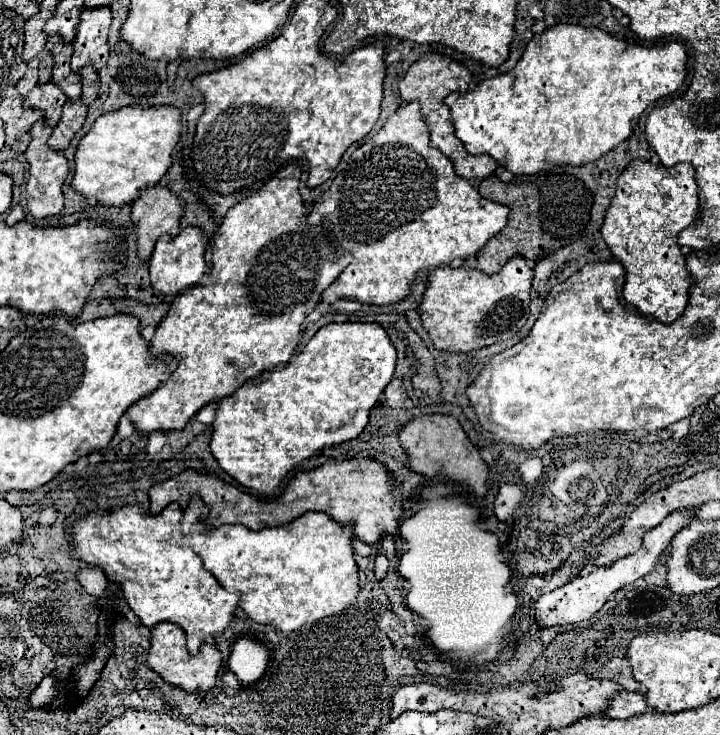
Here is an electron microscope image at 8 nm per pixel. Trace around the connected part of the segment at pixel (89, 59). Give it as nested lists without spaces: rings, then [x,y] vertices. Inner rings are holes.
[[[107,6],[85,10],[77,26],[77,36],[73,40],[73,58],[71,70],[79,72],[85,64],[93,64],[95,70],[101,70],[109,58],[107,32],[111,26],[111,12]]]

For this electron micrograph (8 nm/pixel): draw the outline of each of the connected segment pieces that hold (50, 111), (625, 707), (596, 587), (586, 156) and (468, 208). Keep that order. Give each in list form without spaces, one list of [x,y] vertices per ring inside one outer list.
[[[51,82],[43,86],[35,86],[31,94],[25,98],[25,108],[39,108],[45,114],[45,126],[55,126],[61,118],[61,108],[65,104],[65,94]]]
[[[619,692],[609,704],[611,706],[605,712],[605,716],[609,716],[609,718],[631,718],[635,714],[655,712],[647,704],[647,698],[641,692]]]
[[[695,508],[677,510],[677,512],[669,514],[657,528],[649,530],[649,532],[643,536],[643,546],[641,546],[635,554],[629,554],[629,556],[617,560],[615,564],[611,564],[611,566],[607,566],[607,568],[595,568],[595,570],[591,570],[589,574],[581,574],[581,576],[573,578],[571,582],[567,582],[565,586],[559,586],[559,588],[555,588],[553,592],[543,594],[543,596],[537,600],[537,604],[535,604],[537,624],[539,624],[539,626],[577,624],[577,622],[581,622],[581,620],[591,618],[597,610],[603,608],[603,604],[607,602],[607,598],[609,598],[615,590],[619,590],[619,588],[623,588],[623,586],[635,582],[637,578],[649,574],[651,570],[655,570],[657,562],[661,560],[661,556],[663,556],[663,554],[667,552],[667,548],[671,546],[671,538],[673,538],[679,530],[683,530],[693,518],[695,518]]]
[[[559,24],[533,38],[511,72],[485,80],[471,92],[449,94],[445,104],[451,110],[457,138],[469,154],[489,154],[515,176],[533,176],[553,166],[583,166],[595,162],[619,146],[631,136],[649,106],[655,106],[657,100],[681,88],[685,64],[685,46],[679,42],[665,46],[629,46],[599,28],[587,30],[575,24]]]
[[[407,102],[389,116],[373,138],[351,154],[349,164],[337,172],[331,188],[309,212],[309,224],[329,230],[337,246],[351,254],[351,264],[323,292],[321,302],[341,298],[377,306],[401,302],[411,294],[411,286],[421,270],[431,268],[431,264],[451,264],[453,260],[475,256],[507,224],[507,214],[507,206],[481,198],[465,178],[455,174],[451,160],[429,146],[429,130],[419,114],[419,102]]]

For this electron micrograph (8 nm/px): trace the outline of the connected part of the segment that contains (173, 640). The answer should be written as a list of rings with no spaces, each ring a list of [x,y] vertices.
[[[159,622],[155,626],[155,634],[151,638],[151,648],[149,648],[149,656],[147,656],[147,664],[151,670],[155,670],[165,682],[175,684],[187,692],[197,692],[201,696],[205,696],[207,692],[211,692],[215,688],[215,678],[217,678],[217,670],[221,666],[221,652],[209,644],[201,646],[201,652],[197,656],[191,656],[187,652],[185,646],[185,632],[171,624],[171,622]]]

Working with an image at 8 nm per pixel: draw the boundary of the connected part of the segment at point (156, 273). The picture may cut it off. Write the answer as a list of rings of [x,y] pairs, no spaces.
[[[187,226],[183,228],[177,236],[161,236],[155,244],[153,256],[149,260],[149,274],[151,274],[151,286],[167,296],[167,294],[179,294],[187,286],[199,284],[203,276],[207,276],[207,266],[205,266],[205,246],[207,240],[203,238],[199,228]]]

